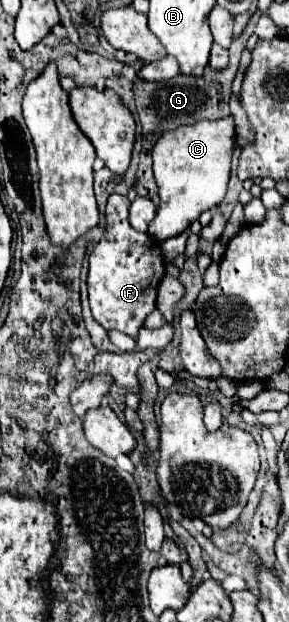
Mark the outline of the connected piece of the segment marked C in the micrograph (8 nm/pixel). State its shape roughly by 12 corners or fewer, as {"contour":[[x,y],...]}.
{"contour":[[234,116],[164,132],[148,234],[182,234],[222,204]]}

